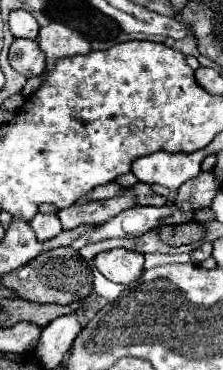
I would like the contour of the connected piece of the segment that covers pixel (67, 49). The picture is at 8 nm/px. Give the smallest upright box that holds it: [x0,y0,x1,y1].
[37,23,91,71]

